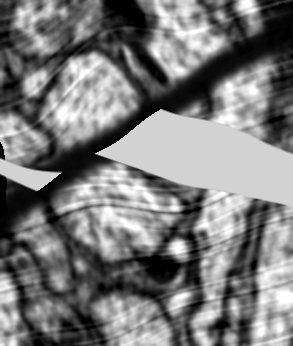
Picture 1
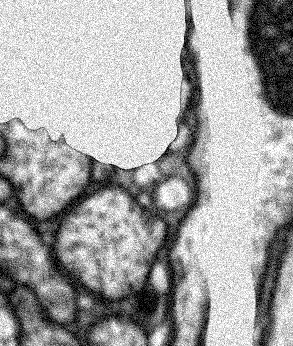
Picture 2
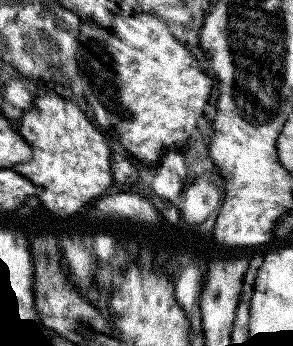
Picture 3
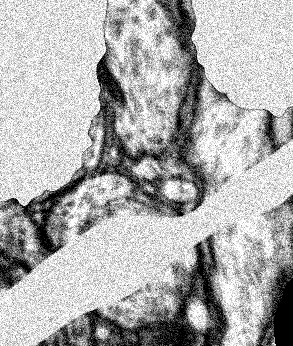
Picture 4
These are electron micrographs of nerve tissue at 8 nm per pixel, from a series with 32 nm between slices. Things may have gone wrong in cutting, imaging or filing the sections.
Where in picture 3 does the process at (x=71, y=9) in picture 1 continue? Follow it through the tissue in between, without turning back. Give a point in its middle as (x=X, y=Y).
(x=33, y=30)

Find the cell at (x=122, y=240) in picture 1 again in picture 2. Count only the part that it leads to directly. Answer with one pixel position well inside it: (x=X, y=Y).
(x=111, y=246)

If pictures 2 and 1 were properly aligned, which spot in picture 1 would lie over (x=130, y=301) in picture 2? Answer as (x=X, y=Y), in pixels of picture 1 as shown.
(x=134, y=269)

